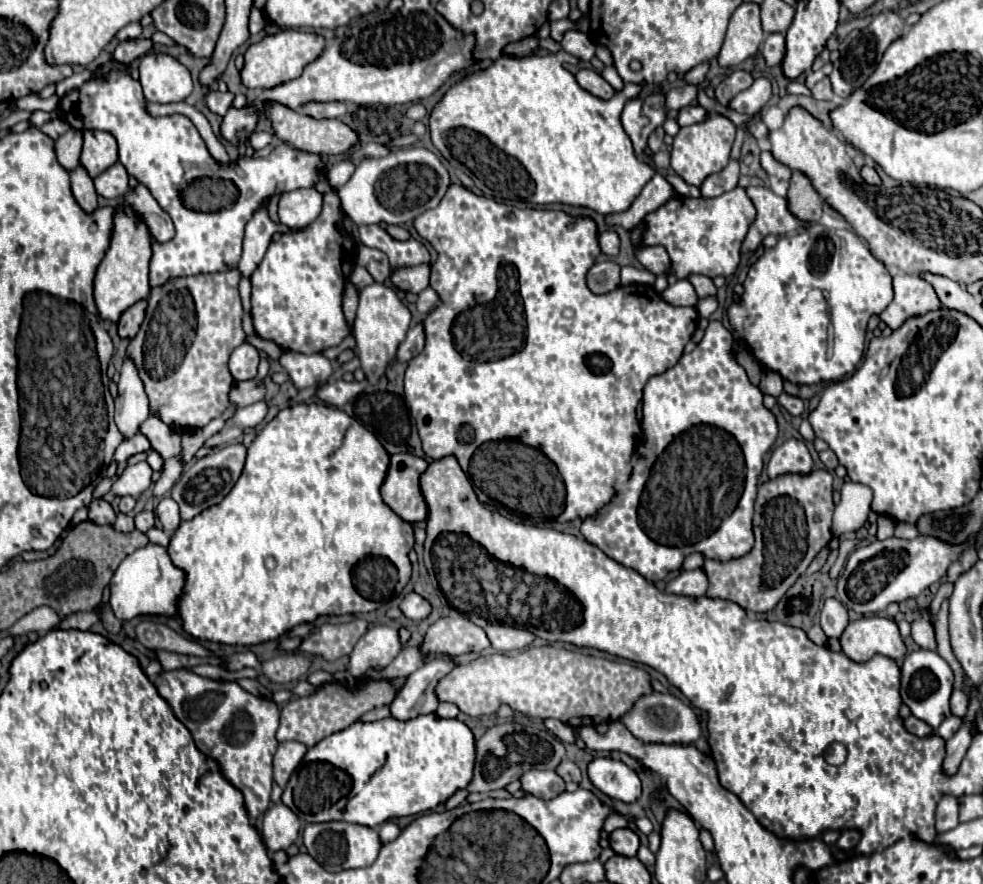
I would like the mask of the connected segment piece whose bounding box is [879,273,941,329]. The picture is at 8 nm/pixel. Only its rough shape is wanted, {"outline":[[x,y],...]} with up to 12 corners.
{"outline":[[893,275],[893,301],[879,317],[899,329],[941,307],[921,277]]}

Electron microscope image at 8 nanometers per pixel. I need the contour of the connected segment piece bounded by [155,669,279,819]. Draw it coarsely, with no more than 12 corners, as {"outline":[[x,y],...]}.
{"outline":[[163,671],[159,695],[243,793],[271,803],[279,707],[235,681]]}

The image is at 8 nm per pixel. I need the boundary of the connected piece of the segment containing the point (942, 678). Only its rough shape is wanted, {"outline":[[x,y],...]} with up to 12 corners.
{"outline":[[917,649],[901,667],[901,697],[937,729],[949,711],[953,671]]}

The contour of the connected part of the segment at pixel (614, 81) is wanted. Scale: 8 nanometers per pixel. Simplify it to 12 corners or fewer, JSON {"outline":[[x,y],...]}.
{"outline":[[605,67],[601,75],[617,91],[623,89],[623,79],[613,67]]}

